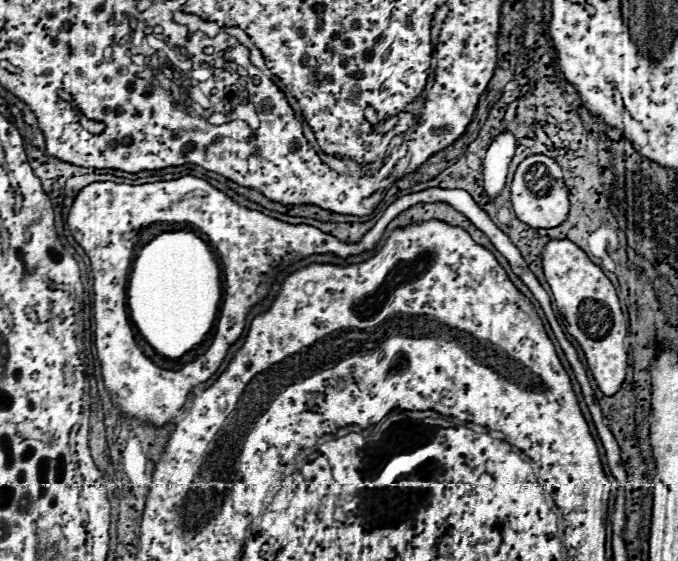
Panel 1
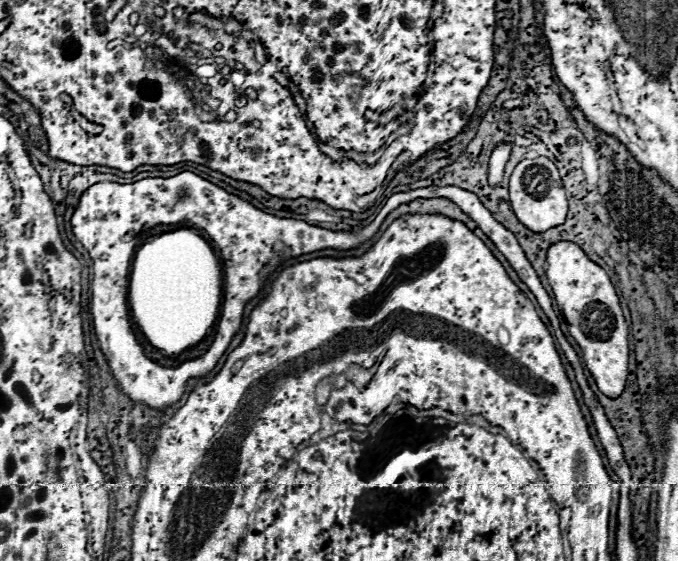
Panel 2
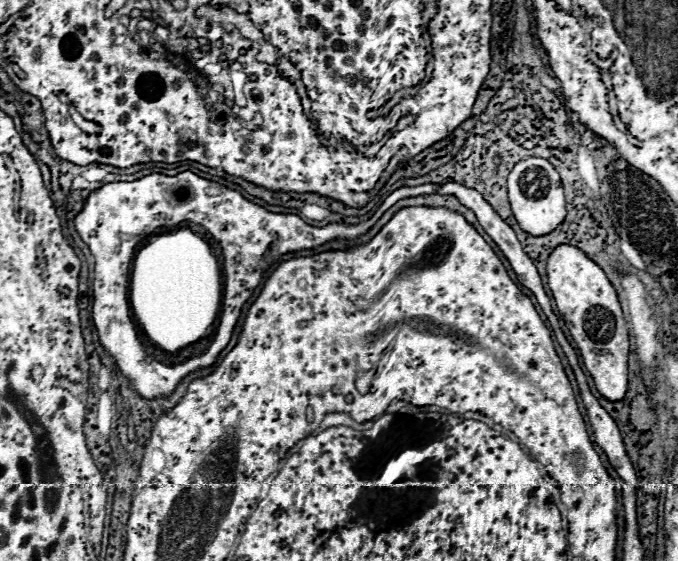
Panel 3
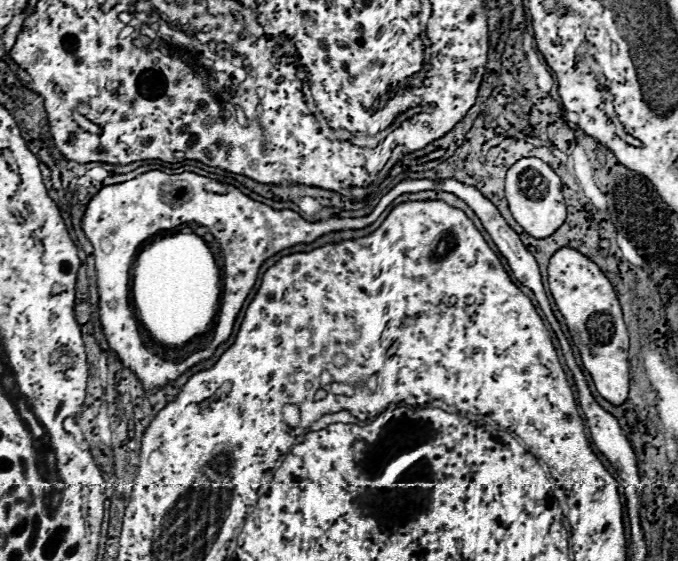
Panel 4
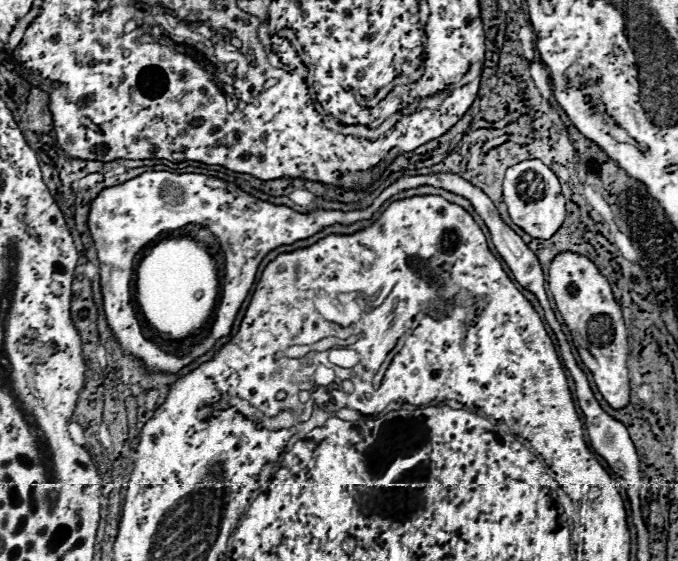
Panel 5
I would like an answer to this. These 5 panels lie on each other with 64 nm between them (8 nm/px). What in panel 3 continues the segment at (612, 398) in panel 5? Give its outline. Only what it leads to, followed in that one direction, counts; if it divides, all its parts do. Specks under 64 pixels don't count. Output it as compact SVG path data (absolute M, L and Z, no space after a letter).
M560 244L552 250L546 270L556 306L566 320L598 392L612 402L622 400L628 390L628 330L614 286L596 262L570 244Z

